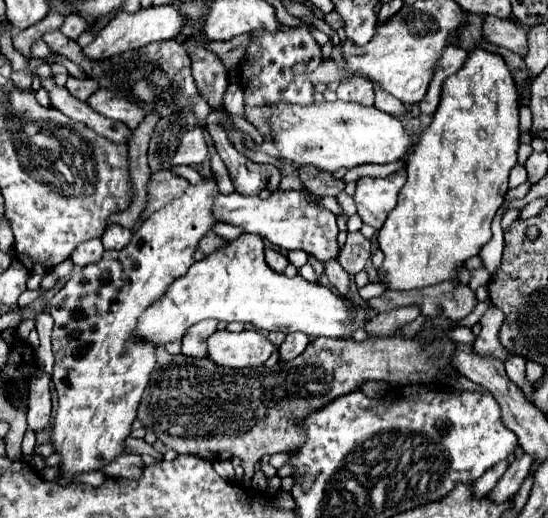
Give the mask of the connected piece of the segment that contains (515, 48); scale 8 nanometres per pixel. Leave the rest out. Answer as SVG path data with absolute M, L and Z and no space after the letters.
M486 16L484 18L484 40L508 48L520 56L524 56L528 52L528 44L526 44L526 32L522 26L516 26L512 20L508 18L496 18L496 16Z

